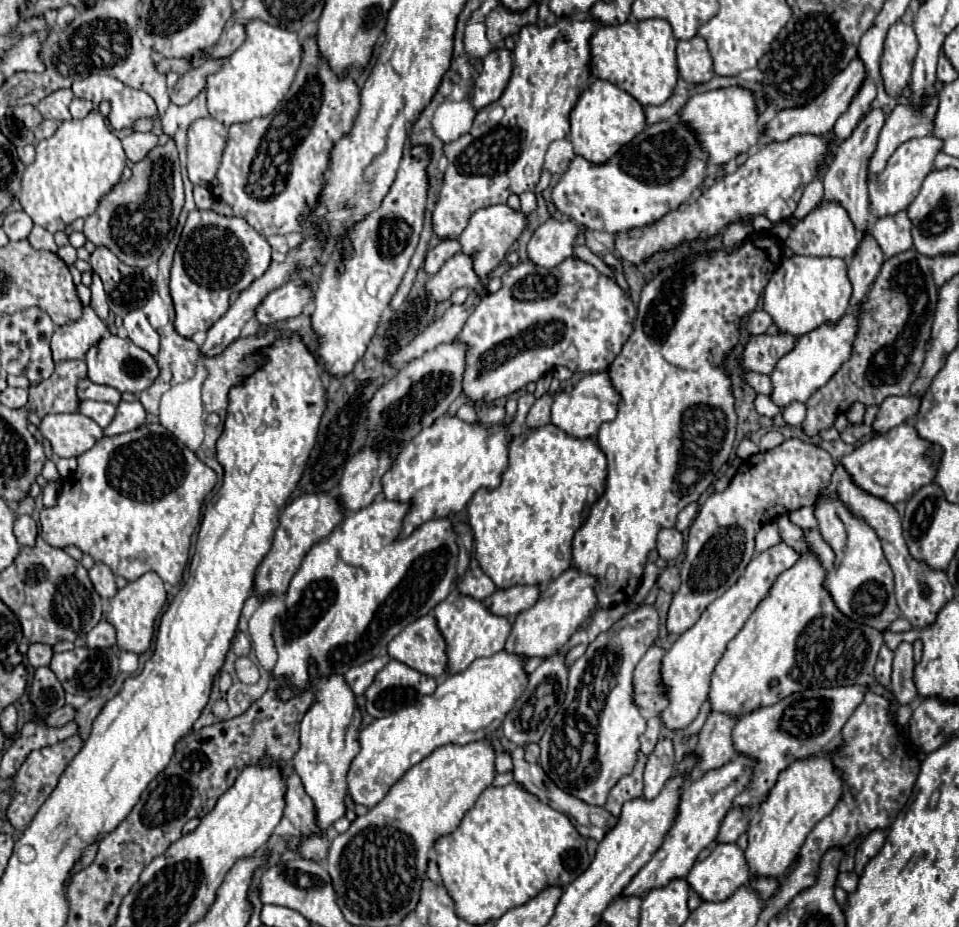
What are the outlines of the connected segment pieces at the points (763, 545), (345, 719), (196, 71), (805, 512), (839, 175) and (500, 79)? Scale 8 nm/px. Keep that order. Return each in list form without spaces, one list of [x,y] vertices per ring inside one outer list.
[[[765,524],[765,526],[757,532],[757,536],[755,536],[755,552],[761,554],[761,552],[765,552],[767,548],[771,548],[771,546],[775,546],[775,544],[779,544],[779,542],[781,542],[781,538],[779,538],[777,526],[775,526],[775,524]]]
[[[311,666],[313,676],[313,690],[315,690],[315,704],[309,708],[309,712],[301,720],[301,748],[293,758],[293,768],[299,774],[307,796],[311,796],[315,806],[315,820],[319,832],[313,832],[311,836],[301,834],[301,842],[297,848],[297,854],[305,860],[323,862],[329,852],[329,838],[327,830],[329,826],[345,816],[345,774],[351,764],[351,760],[359,754],[359,724],[361,724],[361,712],[355,706],[355,696],[351,688],[345,684],[343,676],[329,676],[329,678],[317,678],[315,668]]]
[[[207,60],[197,68],[191,68],[187,74],[183,74],[179,78],[179,82],[173,88],[171,94],[171,102],[177,106],[189,104],[203,88],[205,88],[205,78],[207,74],[213,74],[215,70],[219,70],[219,66],[223,64],[223,60]]]
[[[811,504],[811,506],[807,506],[807,508],[799,508],[799,510],[791,512],[791,514],[789,514],[789,518],[791,518],[791,522],[793,522],[793,524],[801,526],[803,530],[809,530],[809,528],[817,528],[817,526],[819,526],[819,522],[815,520],[815,504]]]
[[[869,110],[869,114],[859,122],[859,126],[853,130],[853,134],[835,150],[835,156],[831,164],[827,166],[827,172],[823,176],[823,186],[825,186],[825,202],[837,202],[841,204],[851,222],[855,224],[855,230],[859,236],[865,236],[869,232],[871,224],[871,214],[869,214],[869,196],[867,196],[867,162],[875,150],[877,136],[883,128],[885,122],[885,112],[883,110]]]
[[[505,48],[493,50],[485,60],[483,60],[483,72],[479,74],[479,78],[475,80],[473,86],[473,108],[481,110],[485,106],[489,106],[491,102],[499,100],[499,96],[503,94],[509,76],[511,76],[511,52]]]

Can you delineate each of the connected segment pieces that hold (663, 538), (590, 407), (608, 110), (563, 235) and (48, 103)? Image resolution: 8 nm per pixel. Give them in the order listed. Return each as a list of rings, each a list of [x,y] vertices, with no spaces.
[[[675,528],[661,530],[657,536],[657,552],[663,560],[675,560],[681,554],[683,536]]]
[[[607,372],[587,374],[571,392],[559,392],[555,396],[551,406],[551,424],[561,428],[571,438],[579,438],[579,440],[595,438],[601,424],[615,420],[617,402],[619,402],[619,394],[615,392]]]
[[[595,80],[579,96],[575,108],[571,110],[571,132],[567,138],[573,144],[577,156],[583,156],[593,164],[603,164],[623,144],[631,142],[643,128],[645,128],[643,106],[615,84],[605,80]]]
[[[549,218],[533,232],[527,244],[529,260],[541,268],[553,268],[561,264],[565,258],[573,256],[573,240],[579,232],[581,226],[571,220],[557,222],[555,218]]]
[[[57,90],[53,94],[49,94],[47,98],[43,98],[37,106],[37,110],[41,112],[43,118],[51,118],[51,120],[71,120],[69,114],[69,104],[73,100],[73,92],[71,90]]]

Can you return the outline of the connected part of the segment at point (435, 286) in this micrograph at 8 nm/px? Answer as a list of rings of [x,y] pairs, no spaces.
[[[459,252],[453,258],[449,258],[435,276],[431,276],[427,280],[425,288],[427,288],[427,294],[435,302],[445,302],[451,298],[453,290],[457,290],[457,288],[469,288],[473,292],[481,292],[483,284],[479,282],[477,274],[473,272],[471,258],[465,256],[463,252]]]

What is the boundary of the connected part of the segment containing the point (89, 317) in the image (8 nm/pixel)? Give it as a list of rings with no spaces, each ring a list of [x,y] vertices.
[[[87,306],[83,308],[81,320],[75,324],[59,326],[53,332],[51,338],[51,350],[53,360],[73,360],[73,358],[85,358],[91,346],[95,346],[107,330],[107,324],[101,322],[101,318]]]

